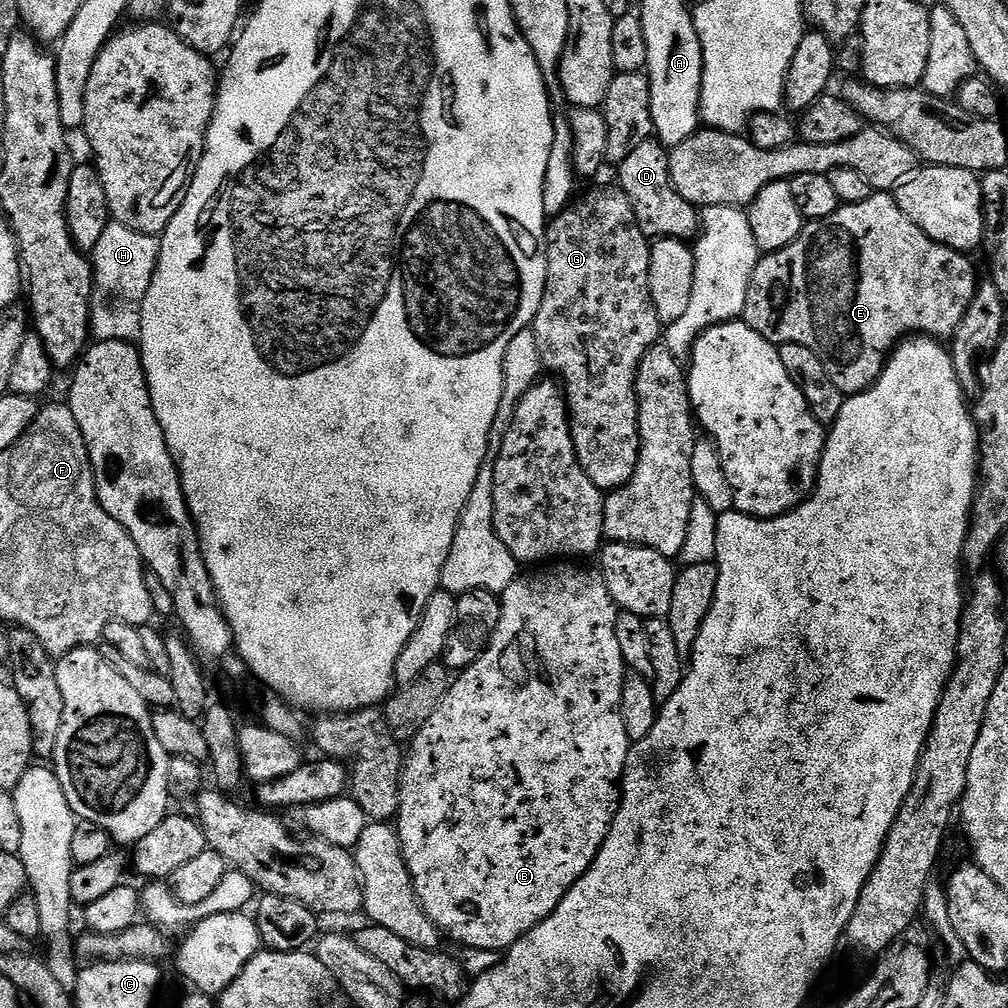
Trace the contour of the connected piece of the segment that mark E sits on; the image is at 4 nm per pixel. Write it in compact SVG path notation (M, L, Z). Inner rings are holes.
M873 191L866 202L857 204L846 204L840 207L833 216L819 222L812 222L801 232L800 237L790 246L786 246L777 252L769 252L757 264L754 274L750 278L750 290L746 290L746 306L742 317L743 323L749 324L762 338L766 338L774 345L797 344L806 346L806 350L814 350L826 366L826 374L830 374L830 382L838 386L838 390L844 392L845 397L856 396L860 392L865 392L871 388L876 380L884 372L884 365L888 362L888 357L892 355L897 344L905 338L952 338L960 331L961 324L964 323L965 316L968 315L968 307L975 298L978 285L976 278L976 268L971 264L969 257L963 252L955 252L954 249L946 247L944 244L934 242L925 232L918 230L906 214L898 206L895 195Z

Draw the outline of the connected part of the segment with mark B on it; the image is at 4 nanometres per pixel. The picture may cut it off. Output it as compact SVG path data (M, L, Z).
M552 568L537 576L521 575L500 596L500 621L488 649L482 658L478 658L478 662L463 669L451 681L445 700L411 741L400 786L400 811L394 827L400 838L404 861L412 875L418 902L447 939L449 936L480 952L503 953L556 909L574 882L586 875L605 838L612 831L616 811L620 808L624 767L630 747L620 713L626 665L616 633L617 615L616 604L610 590L606 590L606 582L599 571Z

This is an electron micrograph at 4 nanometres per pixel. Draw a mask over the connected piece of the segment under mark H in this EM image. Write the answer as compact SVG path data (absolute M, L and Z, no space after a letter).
M109 222L106 230L102 230L102 238L98 238L98 246L94 246L94 250L90 253L93 283L90 305L90 336L93 341L139 341L142 301L146 298L146 290L154 278L154 270L159 261L160 236L142 234L138 230L130 230L130 226L122 226L115 222Z

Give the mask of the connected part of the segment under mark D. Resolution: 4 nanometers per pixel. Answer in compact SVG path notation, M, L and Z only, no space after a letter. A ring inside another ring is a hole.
M653 138L642 142L632 153L618 165L620 180L618 186L630 198L638 226L644 235L656 240L683 240L692 242L700 232L700 212L695 204L686 202L670 178L670 152L659 140Z

